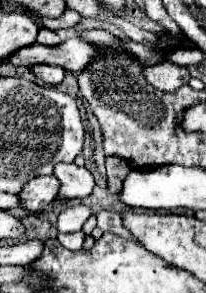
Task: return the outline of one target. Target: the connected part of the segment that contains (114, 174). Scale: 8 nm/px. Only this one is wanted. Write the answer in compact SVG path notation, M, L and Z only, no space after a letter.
M106 158L106 178L108 178L108 190L114 194L120 194L122 180L130 172L130 166L122 158Z

